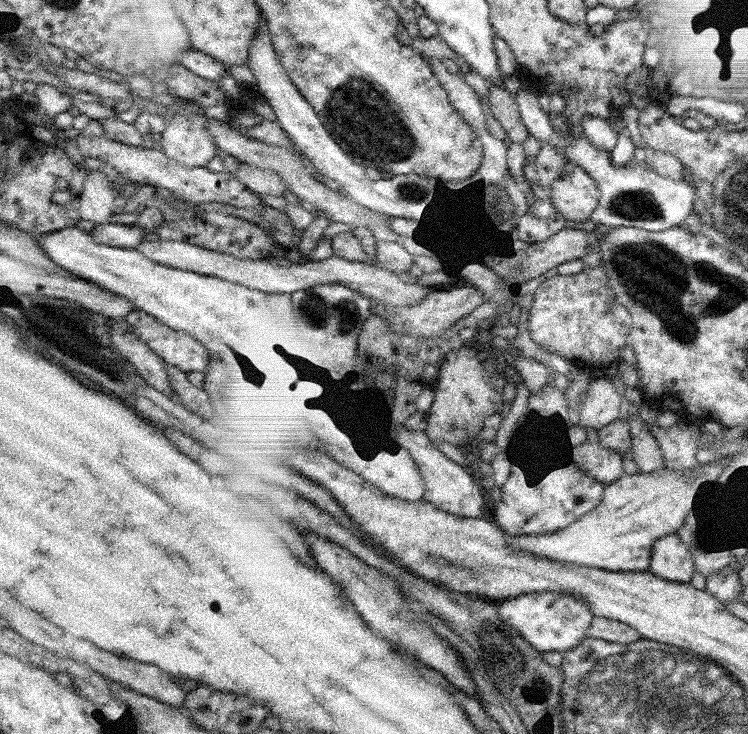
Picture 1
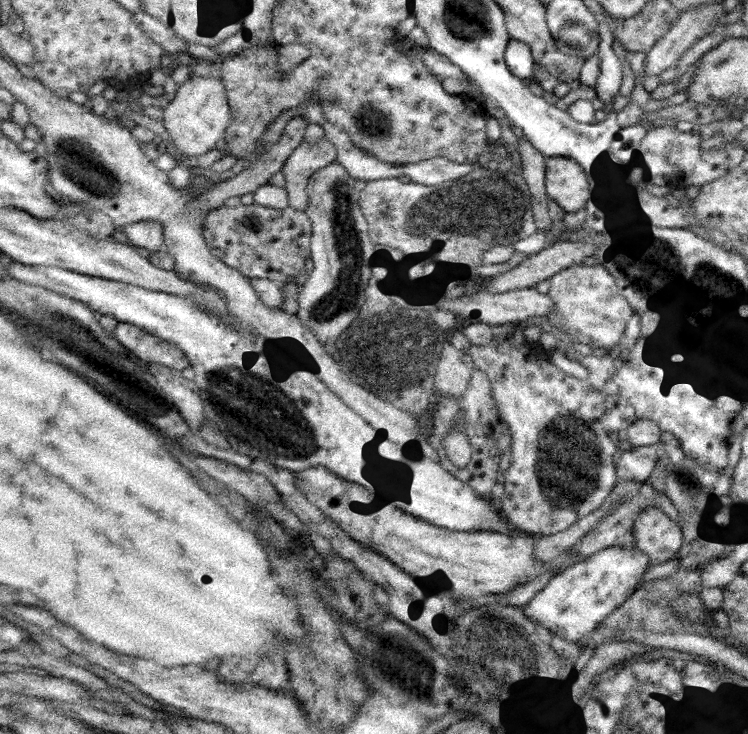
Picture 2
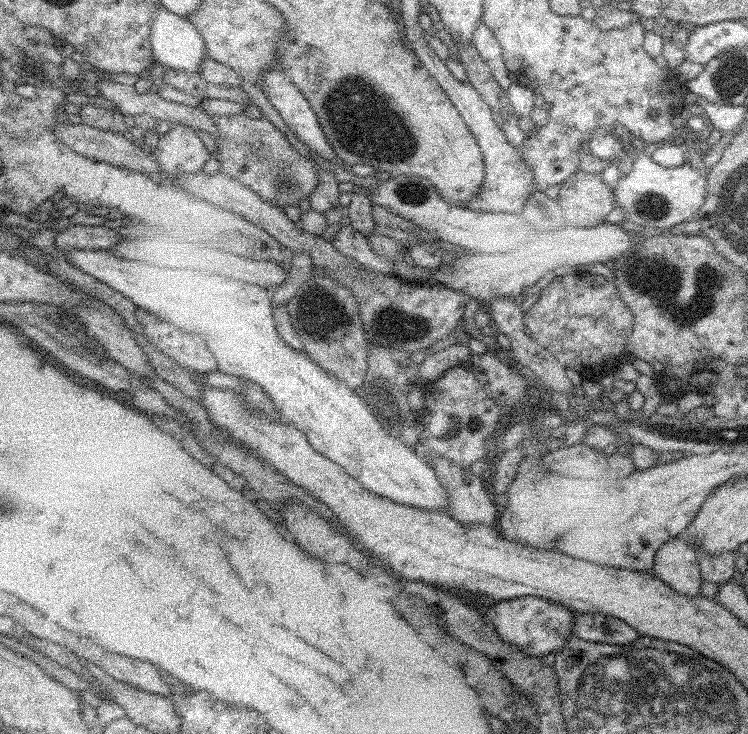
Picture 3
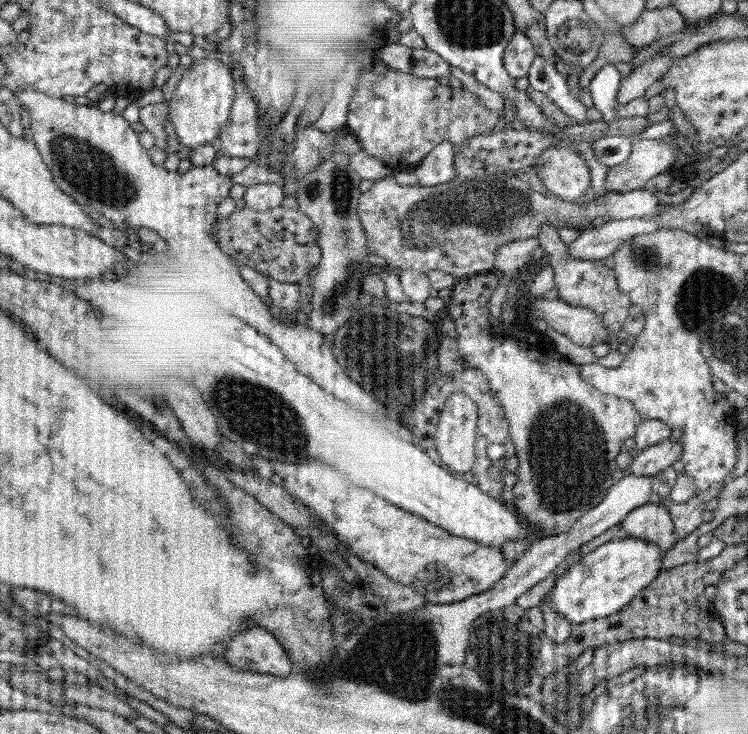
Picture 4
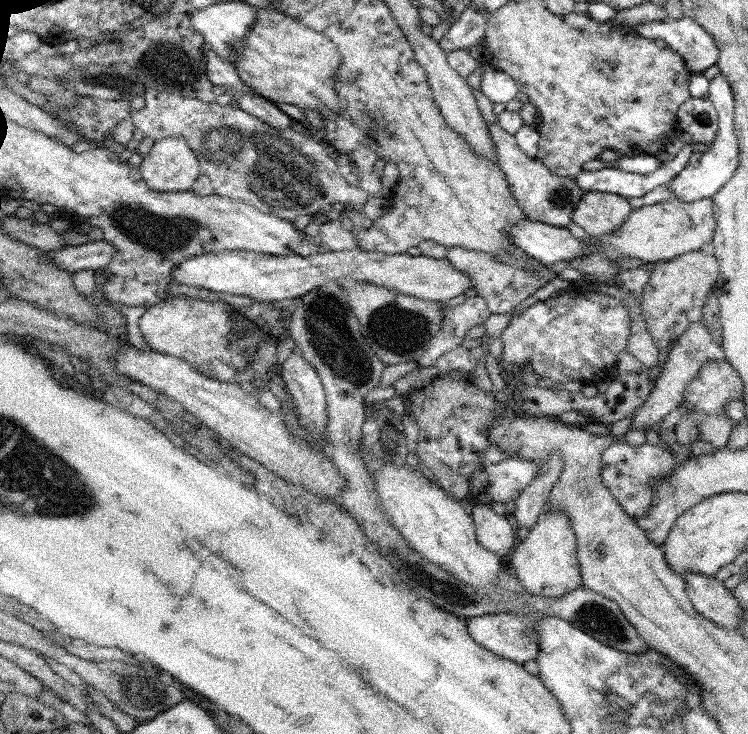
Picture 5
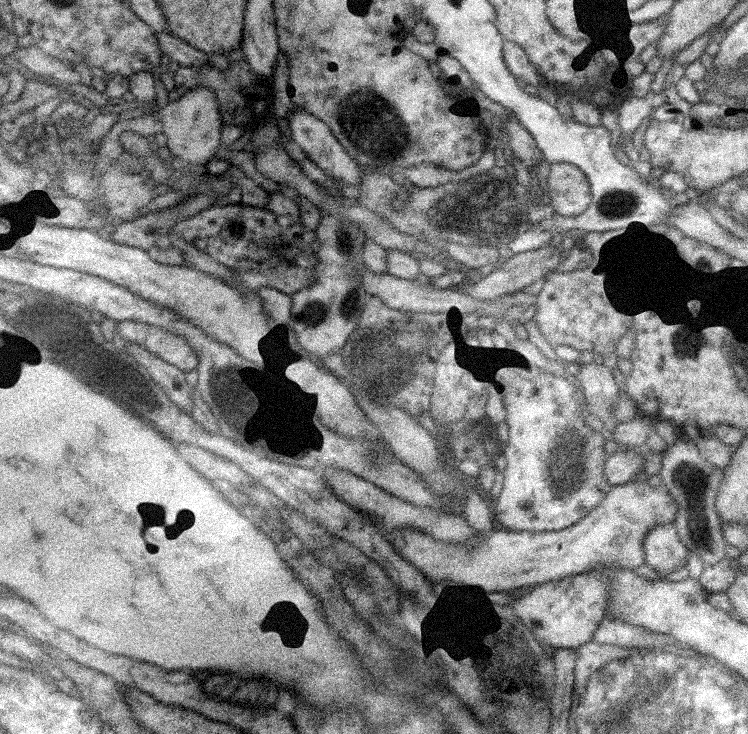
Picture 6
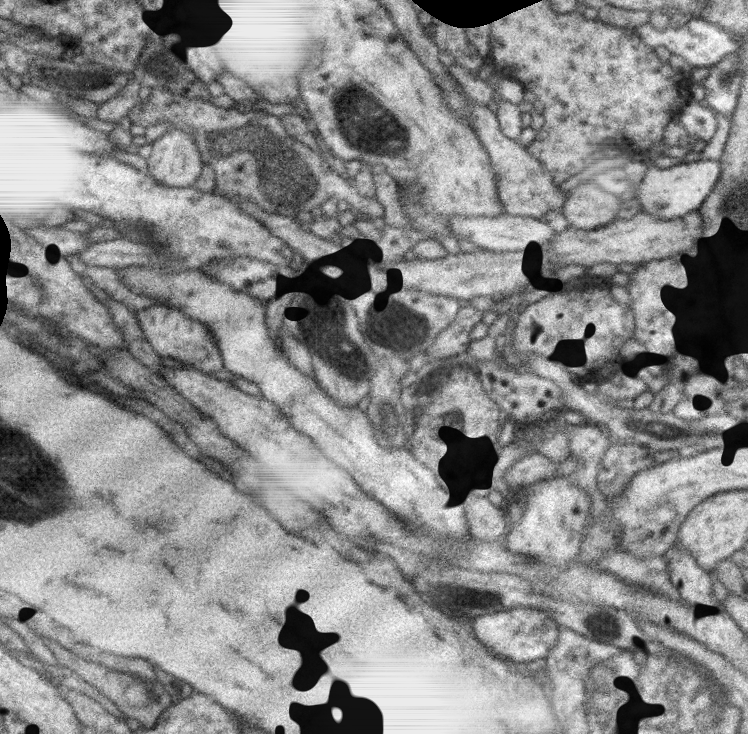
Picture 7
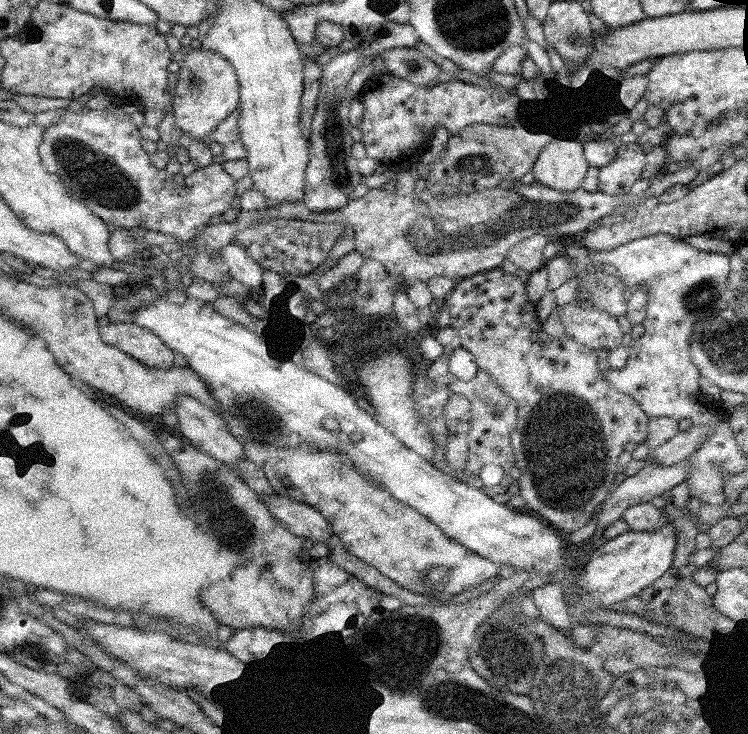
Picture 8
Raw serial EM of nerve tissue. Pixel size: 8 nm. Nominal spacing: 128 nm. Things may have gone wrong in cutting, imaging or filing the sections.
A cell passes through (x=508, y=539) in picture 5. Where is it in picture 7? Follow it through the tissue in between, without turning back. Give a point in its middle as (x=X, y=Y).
(x=485, y=523)

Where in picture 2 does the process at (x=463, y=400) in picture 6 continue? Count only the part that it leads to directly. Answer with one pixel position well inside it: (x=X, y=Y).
(x=455, y=369)

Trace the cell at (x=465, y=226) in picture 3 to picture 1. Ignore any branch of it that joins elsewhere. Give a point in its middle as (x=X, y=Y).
(x=411, y=197)

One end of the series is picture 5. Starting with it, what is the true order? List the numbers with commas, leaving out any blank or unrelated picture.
5, 7, 3, 1, 6, 2, 4, 8

